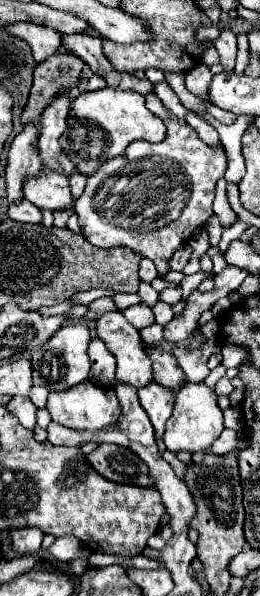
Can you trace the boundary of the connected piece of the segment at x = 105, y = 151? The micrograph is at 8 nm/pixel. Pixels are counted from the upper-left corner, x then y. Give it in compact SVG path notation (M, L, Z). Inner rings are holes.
M105 87L81 94L72 102L71 114L88 121L73 120L71 128L67 128L67 132L61 136L61 146L71 156L71 160L75 160L77 172L83 172L85 176L89 176L89 172L95 172L101 162L123 154L133 140L159 142L165 136L165 126L161 124L161 120L145 108L145 98L129 90L123 92Z

